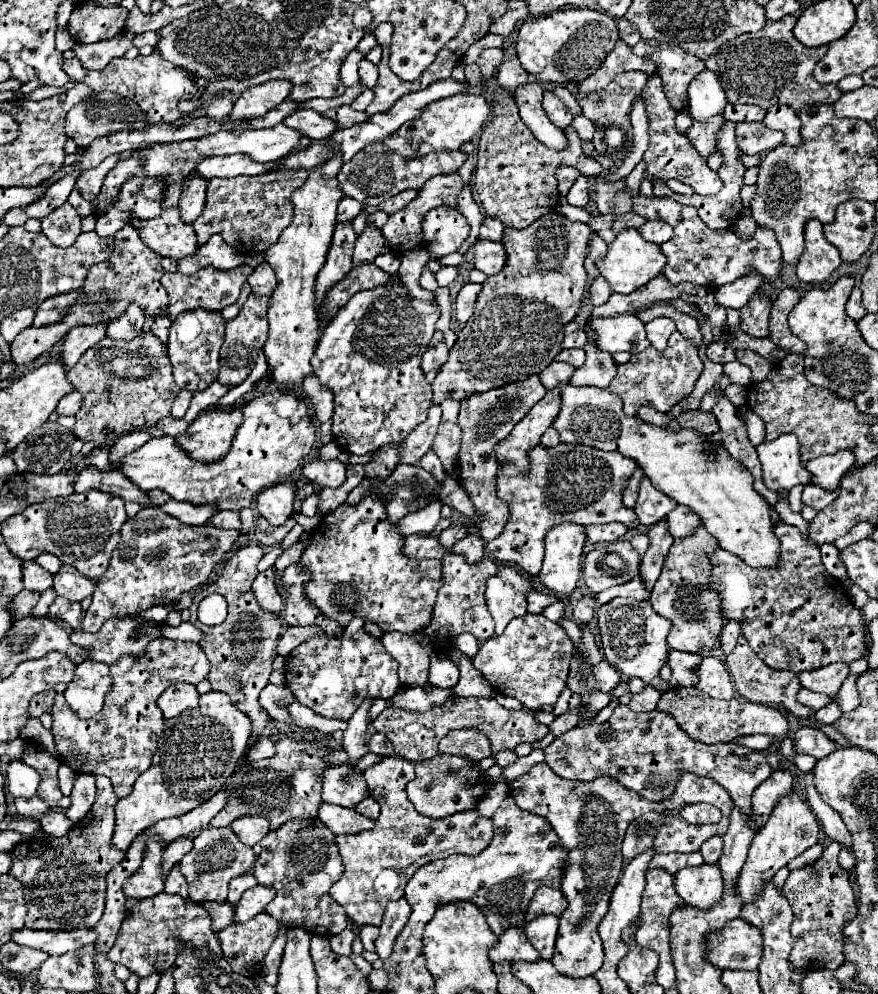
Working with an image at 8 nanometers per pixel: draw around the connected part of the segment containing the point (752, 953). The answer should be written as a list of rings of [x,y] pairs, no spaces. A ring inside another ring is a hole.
[[[737,918],[725,924],[719,932],[707,936],[707,960],[717,968],[757,970],[763,956],[763,938],[759,928]]]

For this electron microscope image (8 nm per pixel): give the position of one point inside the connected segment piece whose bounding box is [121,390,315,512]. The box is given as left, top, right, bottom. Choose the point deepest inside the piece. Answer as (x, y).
(276, 435)

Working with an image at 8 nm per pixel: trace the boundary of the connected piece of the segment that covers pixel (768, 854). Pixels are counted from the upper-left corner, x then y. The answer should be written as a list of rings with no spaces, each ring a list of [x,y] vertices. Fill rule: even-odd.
[[[791,794],[791,796],[781,798],[779,804],[775,806],[771,818],[767,820],[767,824],[761,830],[763,832],[757,832],[757,836],[753,838],[751,848],[749,848],[749,856],[739,872],[739,880],[735,882],[735,894],[741,898],[743,904],[755,902],[763,894],[765,884],[771,882],[775,872],[781,870],[783,866],[787,866],[787,862],[793,860],[795,856],[799,856],[805,848],[813,846],[819,838],[817,818],[799,794]]]

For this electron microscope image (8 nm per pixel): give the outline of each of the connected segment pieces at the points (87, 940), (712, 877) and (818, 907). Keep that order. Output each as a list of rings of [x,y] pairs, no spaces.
[[[21,928],[13,932],[13,942],[29,948],[39,948],[49,954],[65,954],[71,950],[79,950],[87,944],[95,944],[97,932],[91,928],[75,928],[75,930],[29,930]]]
[[[719,864],[683,868],[675,874],[675,888],[687,906],[699,910],[713,908],[723,894],[723,876]]]
[[[831,842],[823,856],[801,870],[793,870],[783,886],[783,896],[793,908],[793,950],[791,964],[803,970],[837,970],[843,964],[843,926],[857,916],[855,890],[851,888],[849,872],[839,866],[839,844]]]

